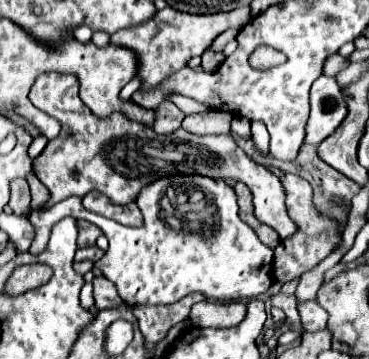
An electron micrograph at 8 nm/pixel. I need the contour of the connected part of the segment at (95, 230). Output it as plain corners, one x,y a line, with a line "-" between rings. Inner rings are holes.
78,220
77,227
77,247
79,248
95,245
96,240
102,234
101,230
96,225
93,225
85,220

